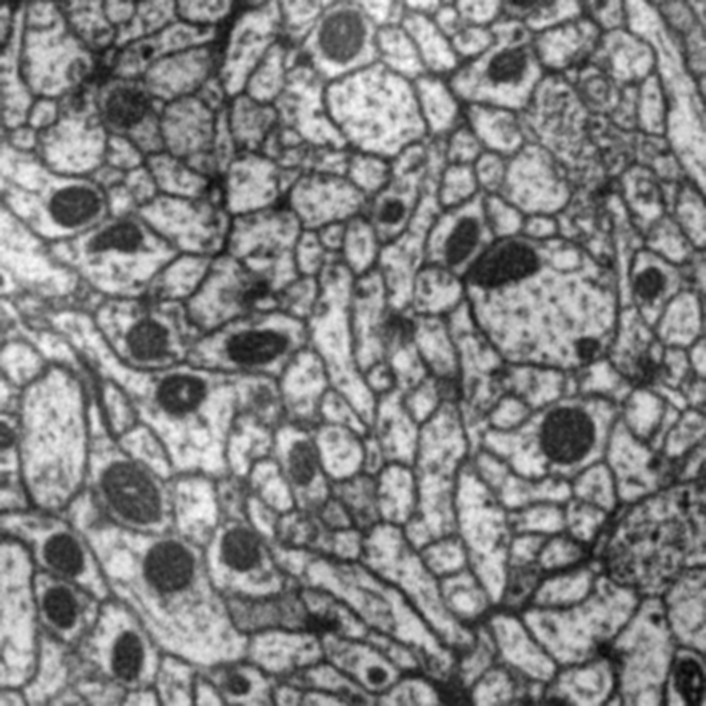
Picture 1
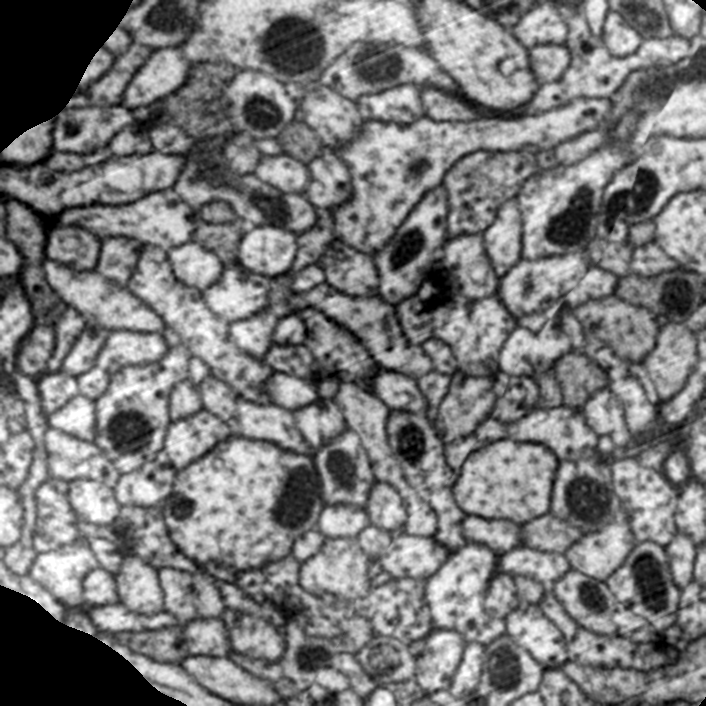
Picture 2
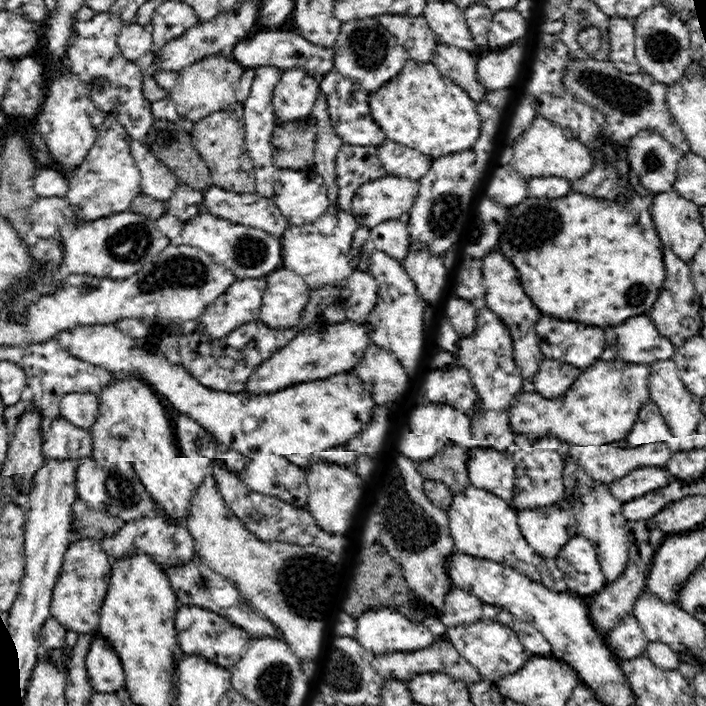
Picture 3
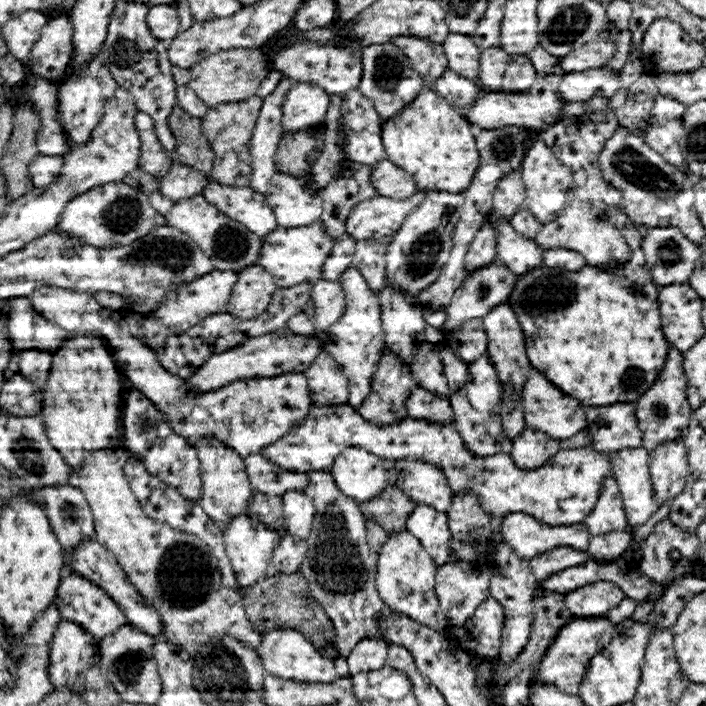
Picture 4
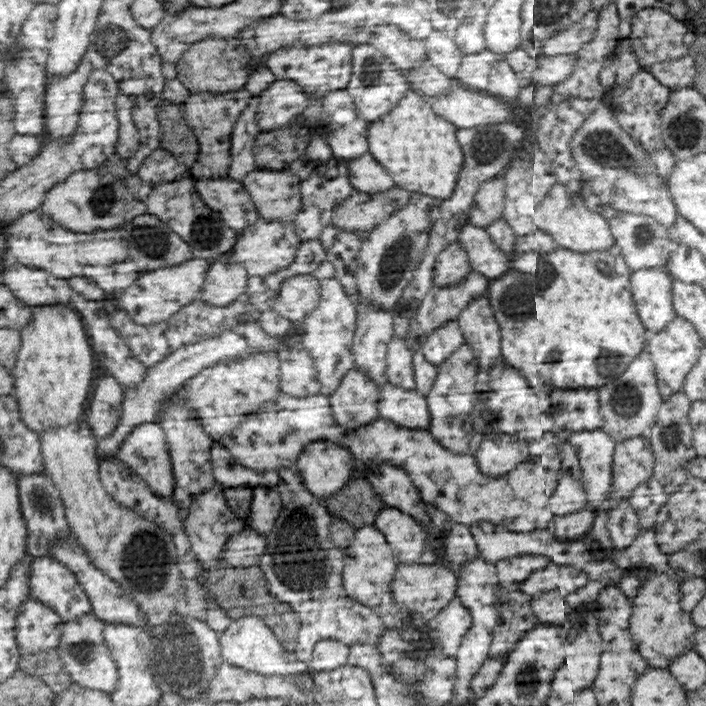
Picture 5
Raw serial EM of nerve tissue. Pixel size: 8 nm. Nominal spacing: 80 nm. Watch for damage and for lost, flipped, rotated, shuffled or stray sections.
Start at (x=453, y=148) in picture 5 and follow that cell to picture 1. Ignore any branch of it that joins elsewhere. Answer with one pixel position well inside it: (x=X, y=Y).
(x=379, y=112)

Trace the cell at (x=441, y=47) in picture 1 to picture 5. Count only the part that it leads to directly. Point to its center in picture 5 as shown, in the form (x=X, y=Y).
(x=444, y=53)

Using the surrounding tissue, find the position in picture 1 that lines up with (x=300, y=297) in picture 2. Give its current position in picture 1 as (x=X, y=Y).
(x=357, y=394)

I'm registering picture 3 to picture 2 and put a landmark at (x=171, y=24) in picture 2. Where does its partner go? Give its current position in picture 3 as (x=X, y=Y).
(x=346, y=669)

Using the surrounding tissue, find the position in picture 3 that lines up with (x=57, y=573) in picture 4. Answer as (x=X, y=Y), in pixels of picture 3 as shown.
(x=177, y=604)

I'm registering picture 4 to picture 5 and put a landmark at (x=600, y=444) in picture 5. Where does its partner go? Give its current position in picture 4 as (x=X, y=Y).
(x=637, y=460)

